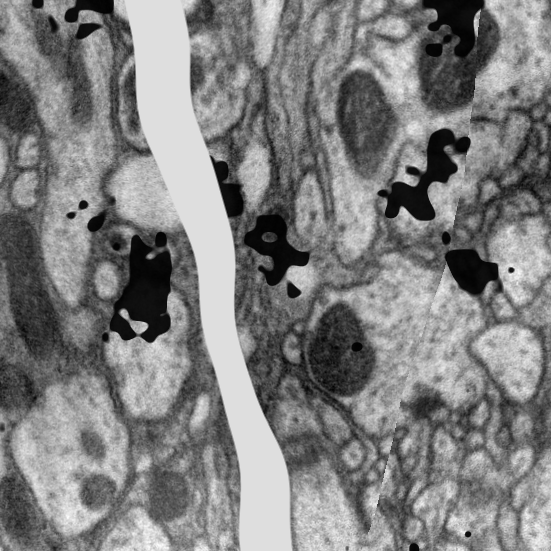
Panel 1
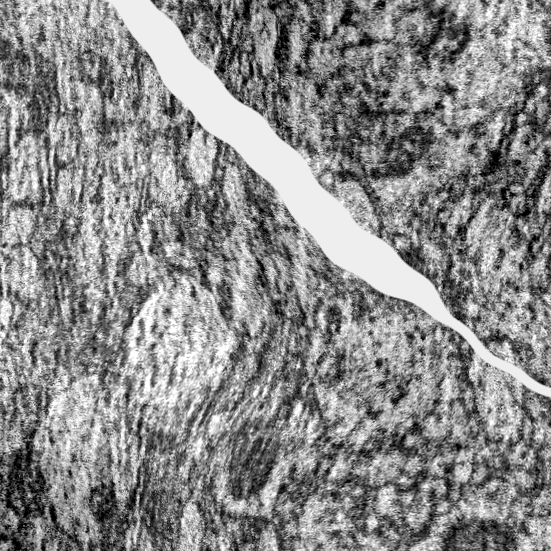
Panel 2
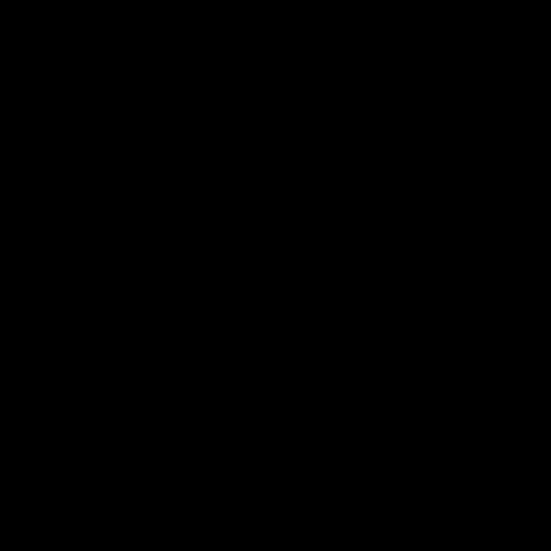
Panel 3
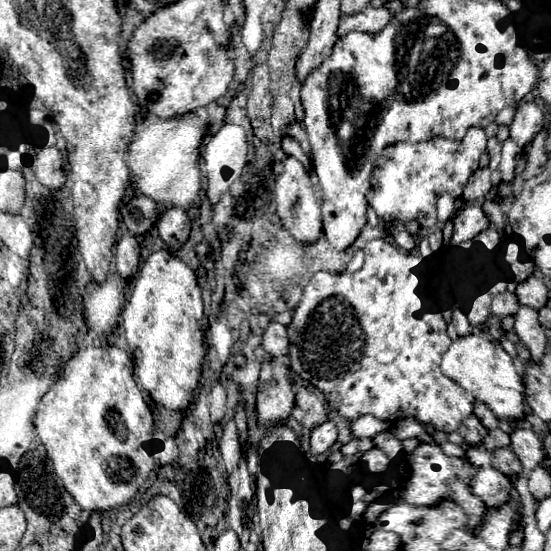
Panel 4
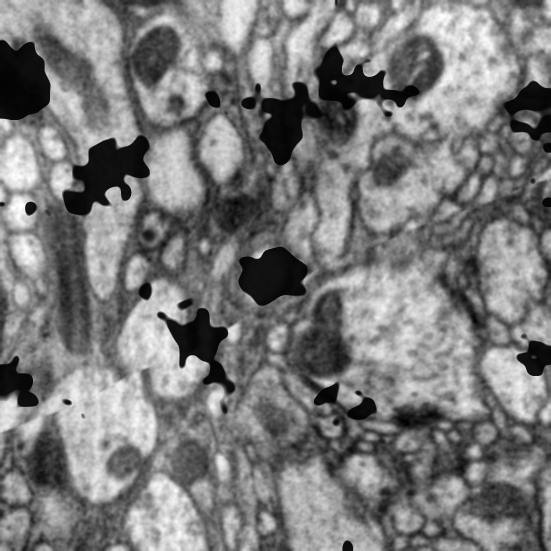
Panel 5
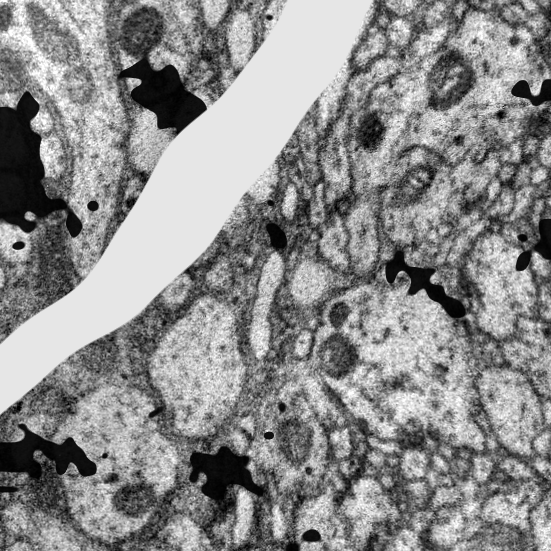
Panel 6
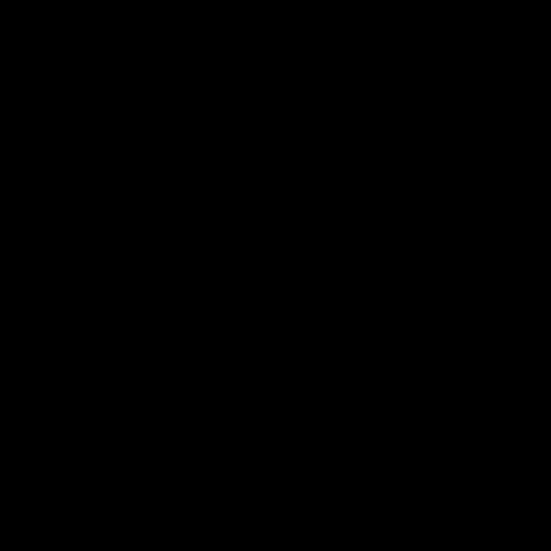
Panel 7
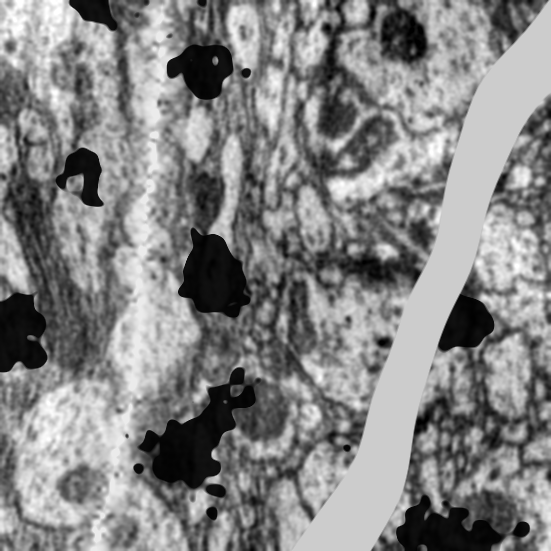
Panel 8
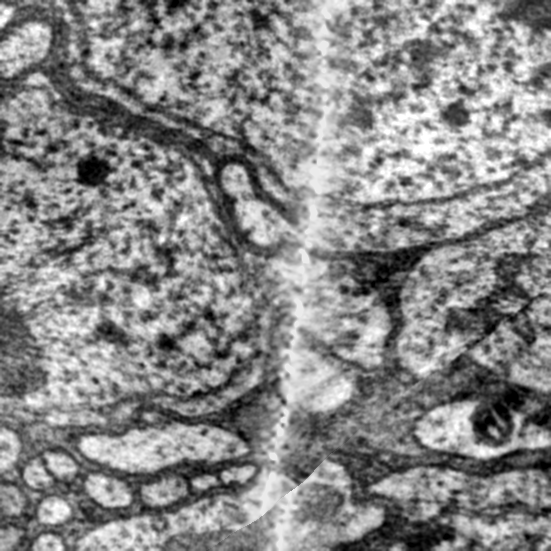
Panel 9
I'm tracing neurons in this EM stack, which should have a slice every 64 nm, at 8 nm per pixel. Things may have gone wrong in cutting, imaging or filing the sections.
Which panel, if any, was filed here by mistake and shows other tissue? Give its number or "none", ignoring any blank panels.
9

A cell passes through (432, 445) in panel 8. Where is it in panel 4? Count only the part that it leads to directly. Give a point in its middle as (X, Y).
(375, 462)

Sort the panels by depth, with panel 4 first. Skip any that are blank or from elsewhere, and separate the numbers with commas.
4, 1, 5, 6, 2, 8

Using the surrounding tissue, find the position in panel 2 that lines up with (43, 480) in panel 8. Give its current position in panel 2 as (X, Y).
(73, 495)

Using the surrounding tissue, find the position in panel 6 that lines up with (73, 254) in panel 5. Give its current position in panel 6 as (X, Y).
(57, 234)

